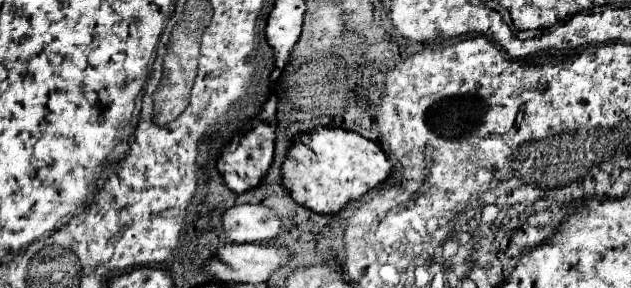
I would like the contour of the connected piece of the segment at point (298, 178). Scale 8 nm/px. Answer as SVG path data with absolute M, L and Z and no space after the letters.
M317 128L317 136L303 134L283 162L283 184L301 206L317 214L339 214L349 202L359 200L395 172L385 152L357 132Z

